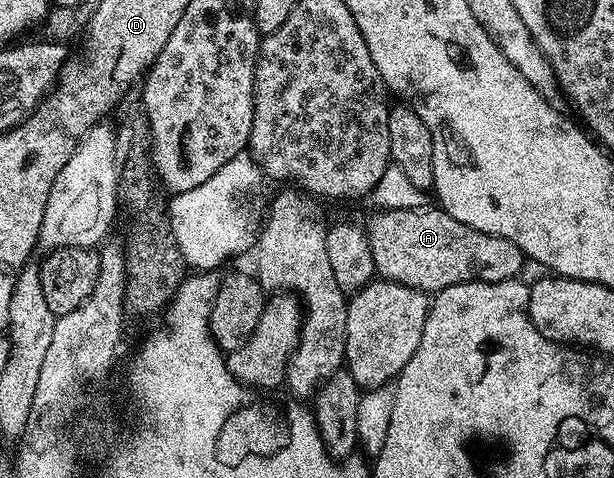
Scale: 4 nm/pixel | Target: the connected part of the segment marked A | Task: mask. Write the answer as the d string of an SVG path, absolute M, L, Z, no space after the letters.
M425 205L414 209L383 209L375 212L366 222L366 246L374 257L376 274L381 279L388 279L391 283L401 283L425 293L435 293L446 289L450 285L459 283L474 283L483 281L506 281L517 278L526 264L526 256L514 241L506 241L501 235L487 235L478 229L470 229L470 225L462 225L462 221L454 221L450 213L446 213L439 206Z

